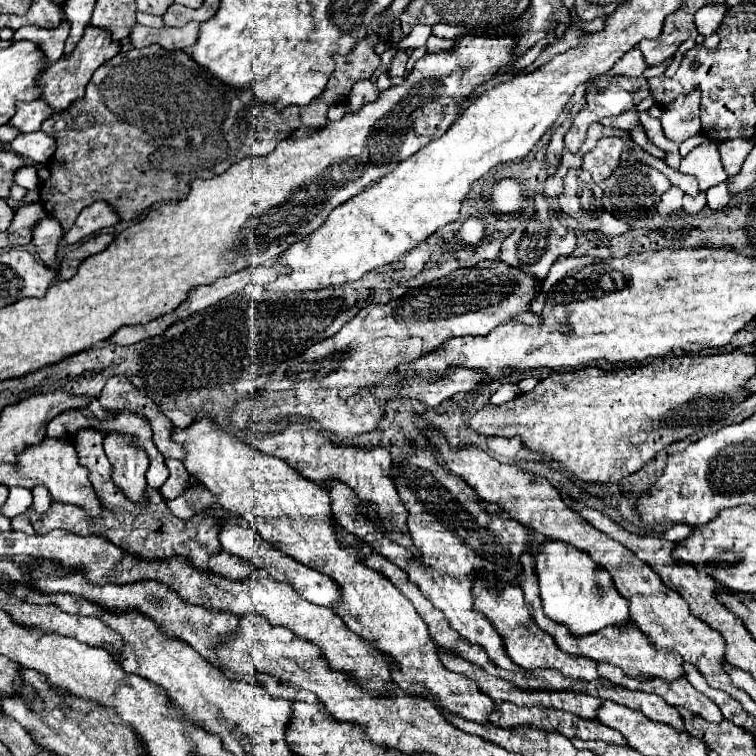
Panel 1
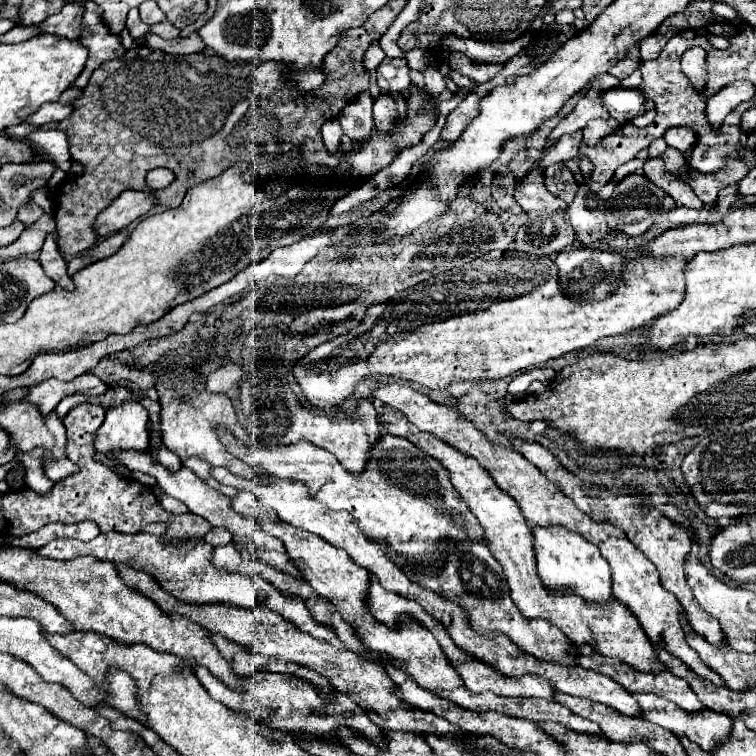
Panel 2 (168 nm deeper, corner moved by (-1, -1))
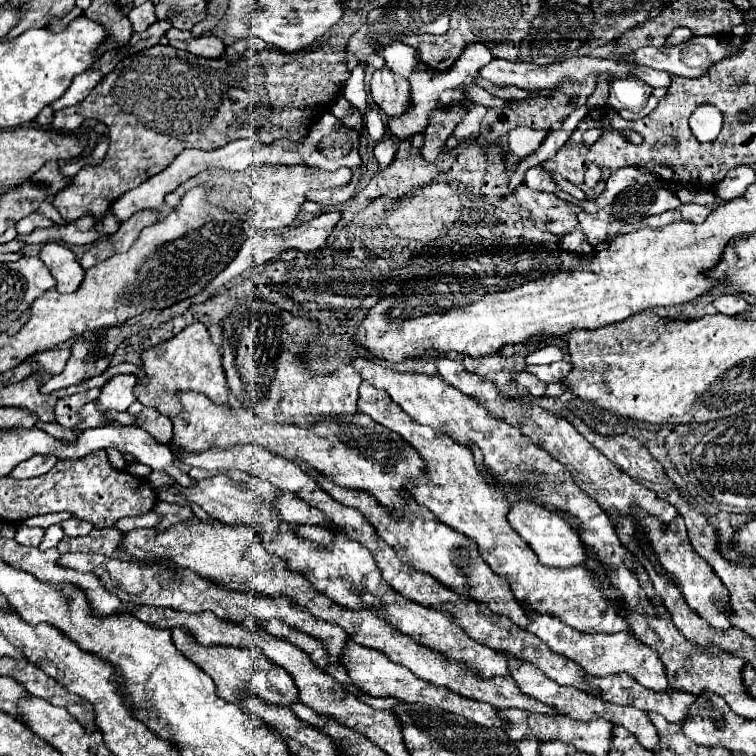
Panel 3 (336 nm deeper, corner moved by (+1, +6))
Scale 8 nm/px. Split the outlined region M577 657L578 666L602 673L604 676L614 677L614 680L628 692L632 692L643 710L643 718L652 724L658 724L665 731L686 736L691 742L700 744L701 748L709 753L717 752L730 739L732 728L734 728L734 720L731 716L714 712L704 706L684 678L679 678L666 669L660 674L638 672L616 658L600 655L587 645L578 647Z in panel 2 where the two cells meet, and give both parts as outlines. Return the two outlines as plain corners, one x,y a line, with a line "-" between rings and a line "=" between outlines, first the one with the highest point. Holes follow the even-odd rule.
587,645
578,647
578,666
586,668
586,670
602,673
604,676
614,677
615,681
618,681
628,692
632,692
634,695
637,693
650,693
663,696
664,699
677,704
679,708
684,708
687,712
697,713
703,712
707,707
703,705
695,692
691,689
687,681
684,678
675,676
669,670
664,670
660,674
643,673
638,672
631,668
627,664
617,660
616,658
602,656
595,652
593,648
587,647
=
637,693
634,697
643,710
645,720
652,722
652,724
658,724
665,731
671,731
675,735
686,736
691,742
700,744
701,748
709,753
717,752
730,739
732,728
734,728
734,720
731,716
714,712
708,708
703,712
687,712
684,708
679,708
677,704
664,699
663,696
650,693

